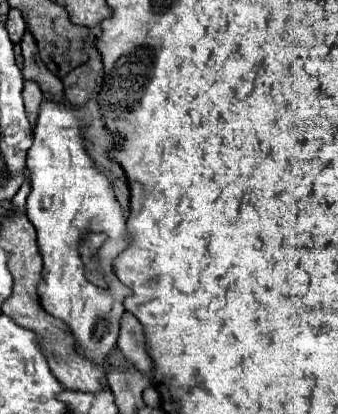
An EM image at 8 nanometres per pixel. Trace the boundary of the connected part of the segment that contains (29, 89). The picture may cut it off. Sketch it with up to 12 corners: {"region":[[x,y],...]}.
{"region":[[25,81],[23,99],[29,121],[37,123],[43,93],[33,81]]}

